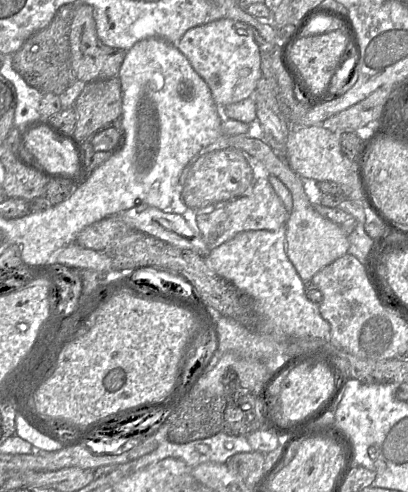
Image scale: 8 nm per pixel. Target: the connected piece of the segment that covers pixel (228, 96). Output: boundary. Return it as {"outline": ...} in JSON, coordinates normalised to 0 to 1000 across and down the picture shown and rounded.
{"outline":[[[561,37],[463,59],[434,98],[510,171],[537,220],[610,199],[642,154],[637,102],[615,55]]]}

